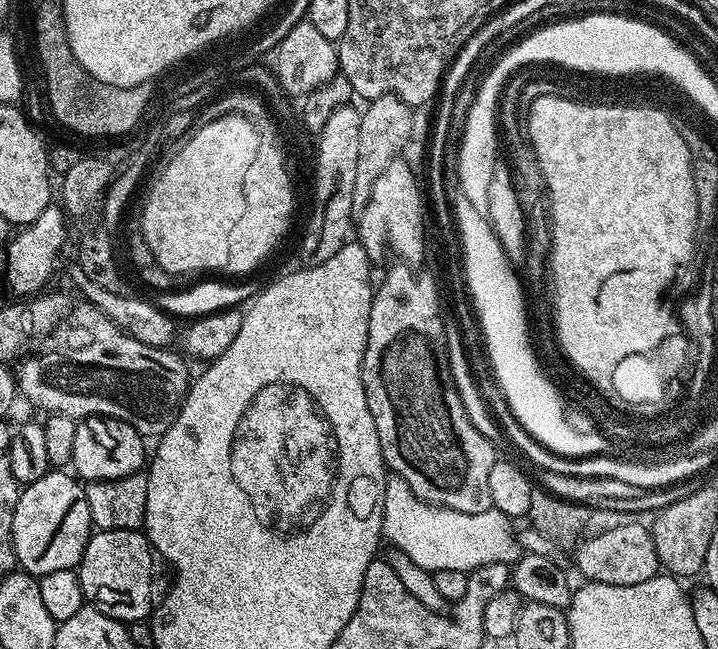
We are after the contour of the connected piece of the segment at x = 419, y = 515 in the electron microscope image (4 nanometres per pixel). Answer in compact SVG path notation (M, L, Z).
M395 474L389 475L386 482L383 537L429 574L438 570L462 570L471 574L491 564L515 565L522 555L522 547L517 533L512 533L512 524L506 514L495 510L462 514L458 510L428 504Z

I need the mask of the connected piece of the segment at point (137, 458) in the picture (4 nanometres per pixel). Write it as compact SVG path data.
M86 416L76 425L71 467L75 475L84 482L103 482L134 476L146 464L144 444L145 437L124 420L116 420L113 416Z

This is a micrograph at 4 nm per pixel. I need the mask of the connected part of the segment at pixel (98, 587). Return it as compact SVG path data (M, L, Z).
M93 531L78 565L85 601L102 614L121 622L147 621L154 612L152 556L154 549L143 531Z

